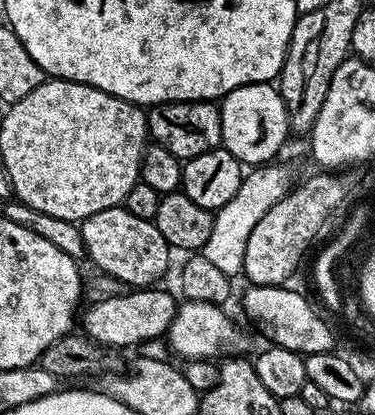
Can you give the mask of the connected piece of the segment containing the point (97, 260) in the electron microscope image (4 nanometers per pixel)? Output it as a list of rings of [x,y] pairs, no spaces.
[[[121,205],[102,209],[102,213],[94,213],[79,224],[87,258],[100,271],[105,271],[112,279],[120,283],[129,283],[132,289],[148,289],[168,271],[168,254],[170,248],[166,237],[158,233],[155,222],[151,219],[134,217]]]

